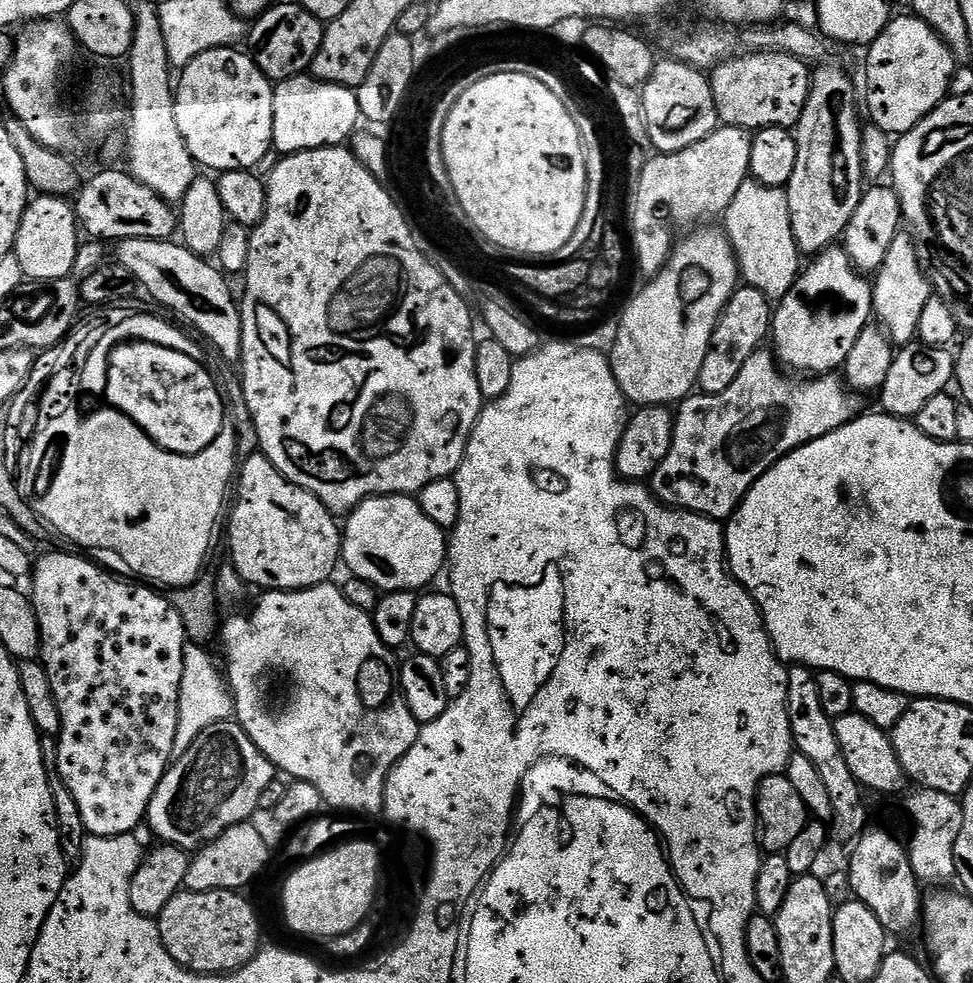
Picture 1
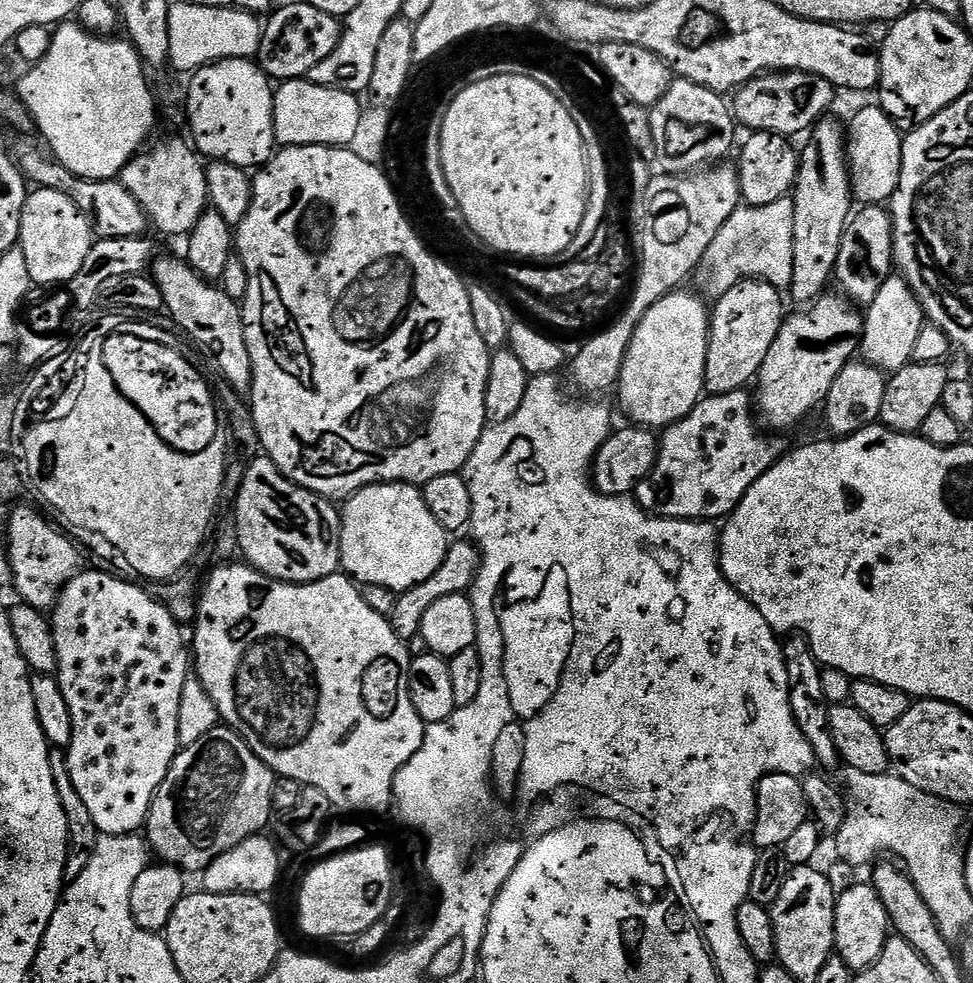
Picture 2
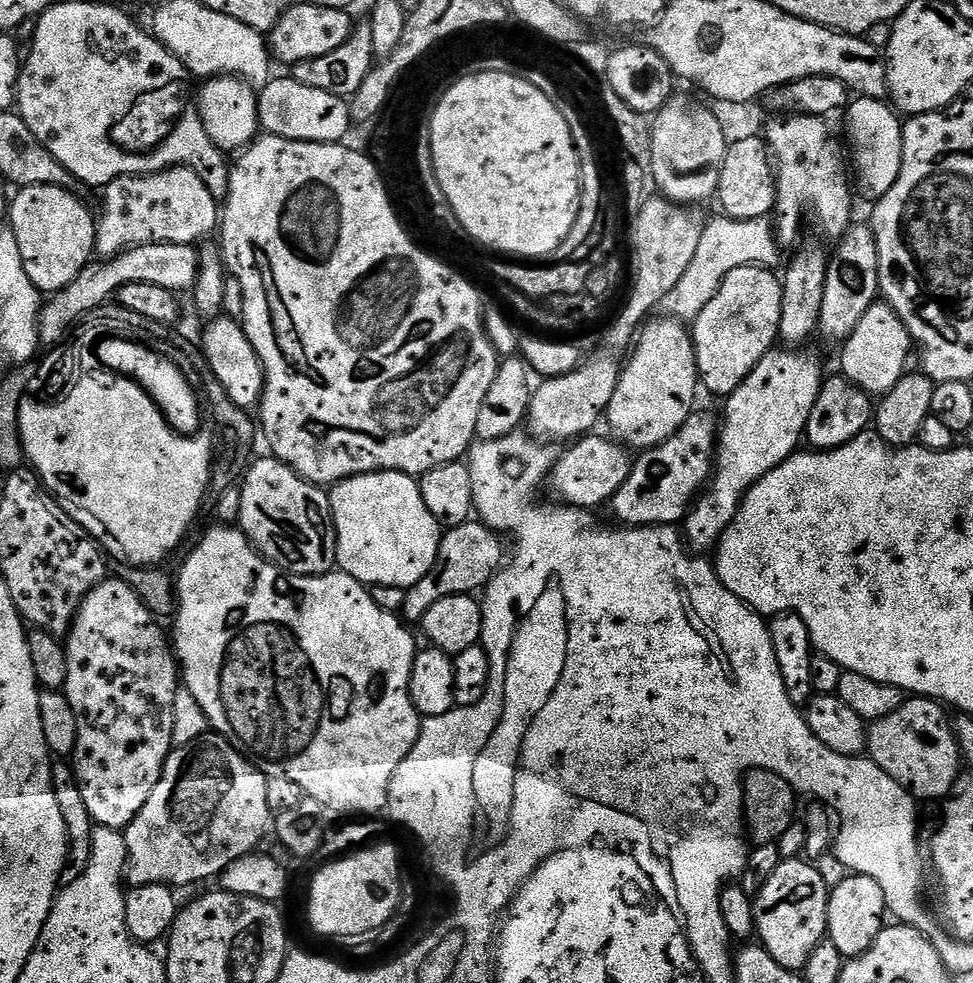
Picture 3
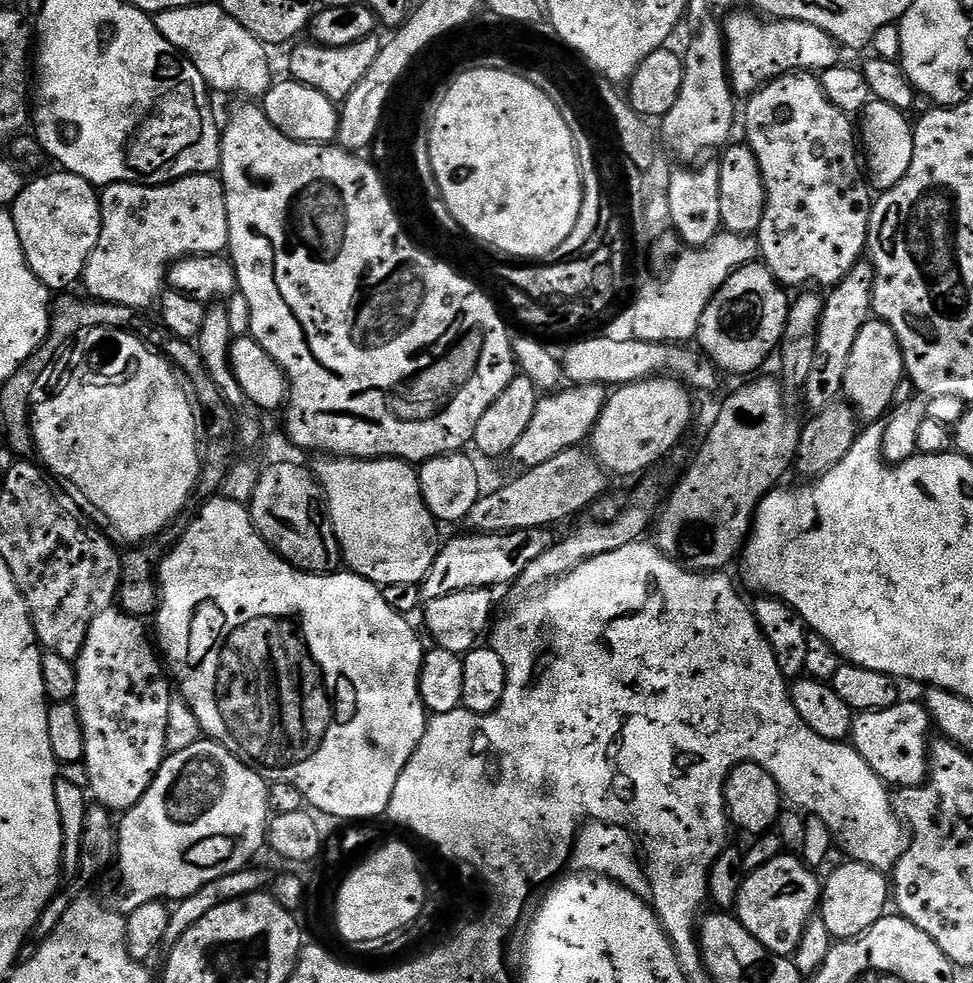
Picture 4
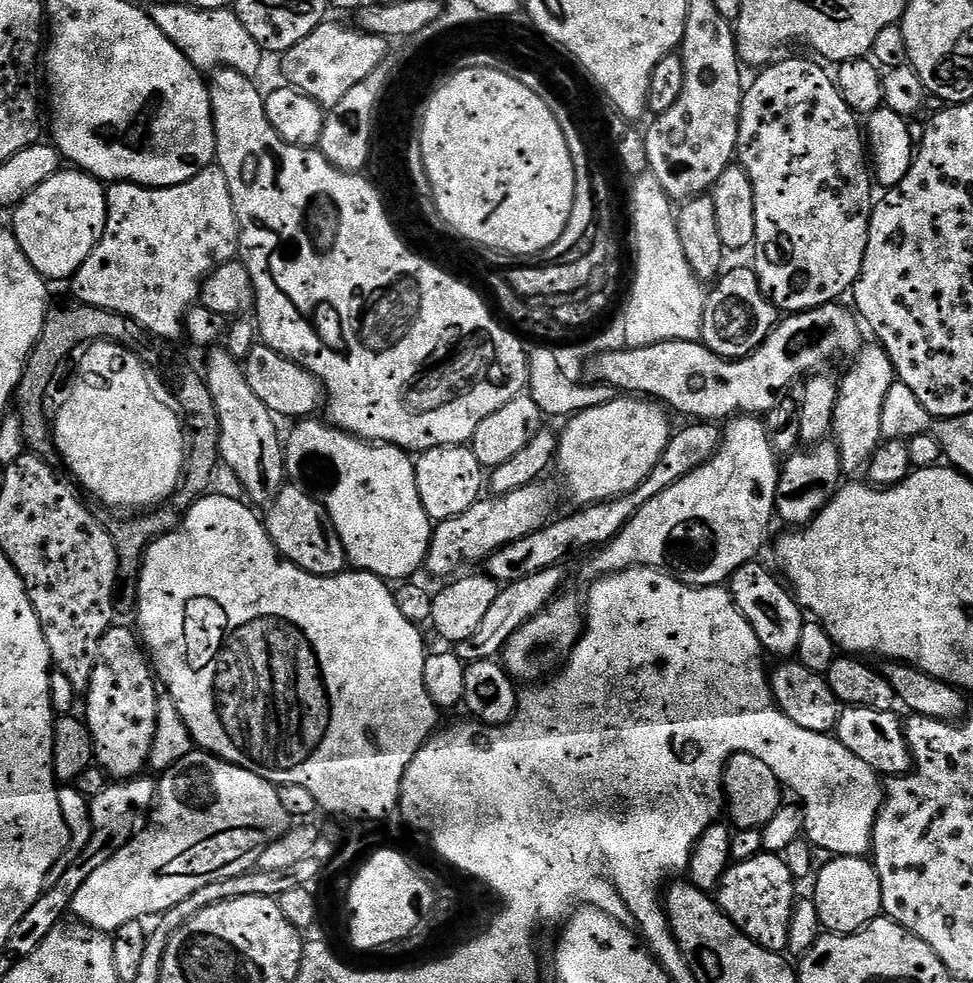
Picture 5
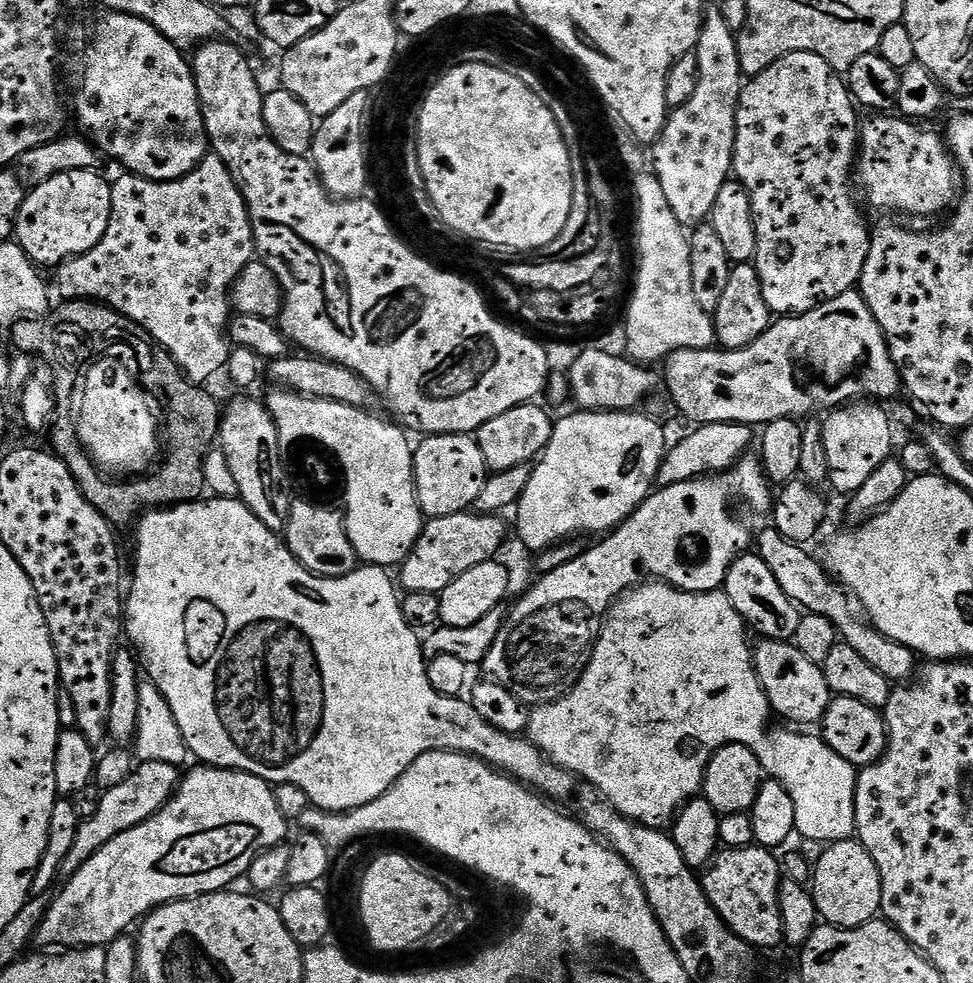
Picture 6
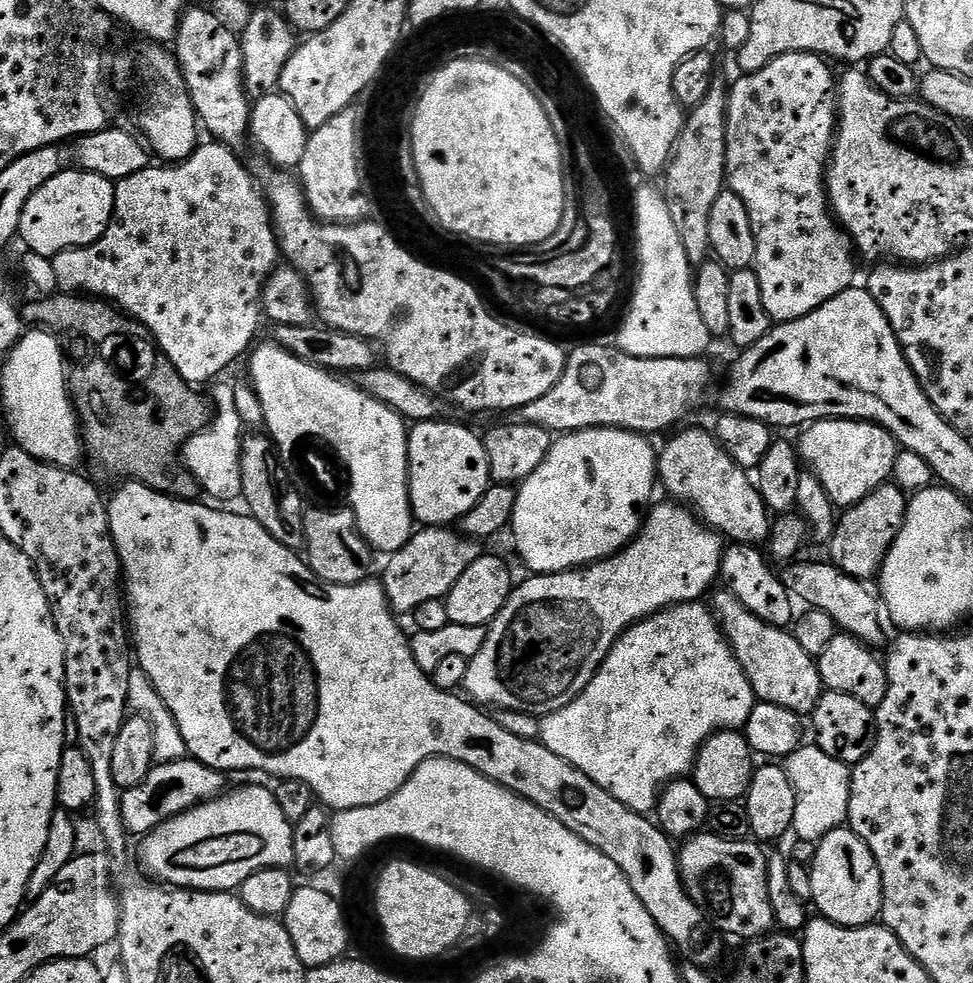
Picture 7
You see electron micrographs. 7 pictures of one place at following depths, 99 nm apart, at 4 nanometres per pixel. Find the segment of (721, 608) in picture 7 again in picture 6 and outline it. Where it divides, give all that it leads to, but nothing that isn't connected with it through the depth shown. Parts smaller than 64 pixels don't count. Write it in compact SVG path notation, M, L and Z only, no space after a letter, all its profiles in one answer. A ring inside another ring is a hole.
M761 639L754 648L754 659L756 661L756 673L764 687L764 693L768 699L769 709L776 712L784 720L793 720L793 725L804 726L800 724L819 725L823 721L826 710L832 705L834 693L824 677L824 670L821 665L810 662L802 650L798 650L795 643L785 642L782 640L765 640Z

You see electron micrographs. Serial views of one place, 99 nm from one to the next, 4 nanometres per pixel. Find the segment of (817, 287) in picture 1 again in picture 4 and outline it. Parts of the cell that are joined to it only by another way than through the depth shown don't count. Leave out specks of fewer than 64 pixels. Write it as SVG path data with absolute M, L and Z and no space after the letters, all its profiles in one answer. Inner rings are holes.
M772 380L744 382L737 392L732 392L724 400L700 453L692 460L688 473L676 484L672 497L663 501L654 524L654 543L665 556L689 570L702 573L727 569L727 564L741 555L744 541L752 530L752 518L762 498L781 483L788 468L793 467L800 441L800 428L792 421L788 408L784 405L786 392Z

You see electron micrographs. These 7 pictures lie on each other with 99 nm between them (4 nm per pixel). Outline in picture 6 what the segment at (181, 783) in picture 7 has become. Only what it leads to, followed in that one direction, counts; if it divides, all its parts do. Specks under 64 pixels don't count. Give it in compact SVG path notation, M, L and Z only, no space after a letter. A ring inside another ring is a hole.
M143 762L125 778L124 782L105 791L100 796L102 798L100 805L96 808L96 813L89 820L85 819L76 829L74 846L70 846L70 854L66 854L66 858L60 863L59 875L64 878L74 875L99 848L106 846L106 842L149 820L172 797L176 785L180 782L180 777L181 773L175 764Z

